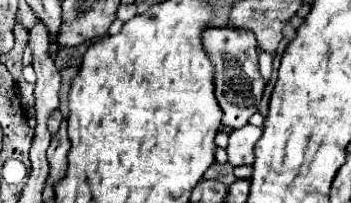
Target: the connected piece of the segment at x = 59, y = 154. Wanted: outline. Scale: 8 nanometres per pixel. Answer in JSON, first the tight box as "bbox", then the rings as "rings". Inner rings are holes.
{"bbox":[47,123,71,187],"rings":[[[61,123],[59,133],[53,137],[53,141],[47,149],[47,159],[49,159],[49,167],[51,167],[49,177],[47,177],[47,185],[55,187],[65,177],[69,147],[71,147],[71,143],[67,137],[67,123]]]}

